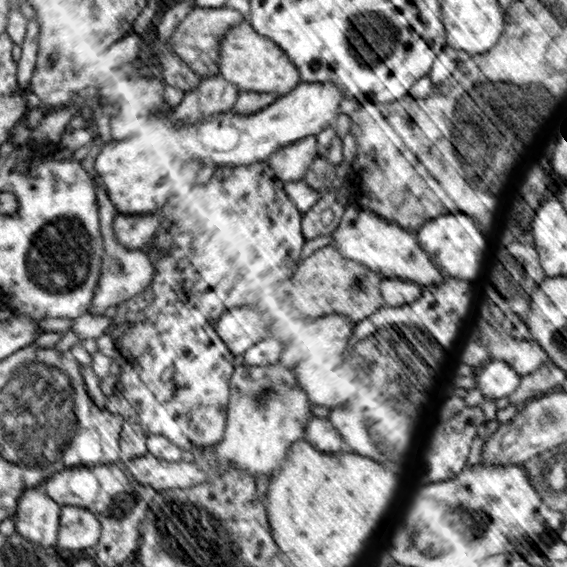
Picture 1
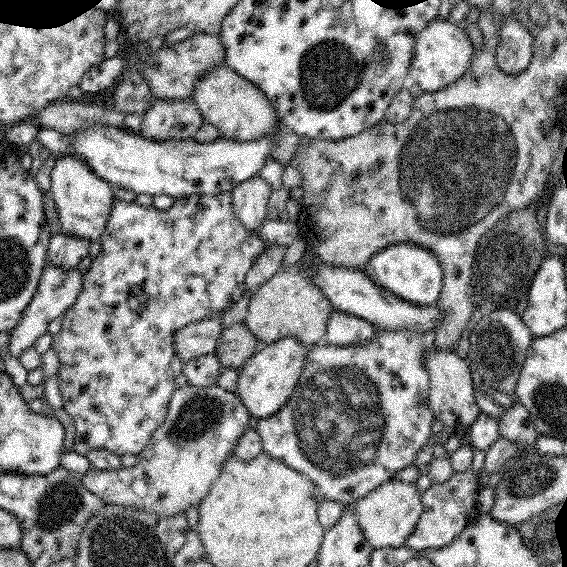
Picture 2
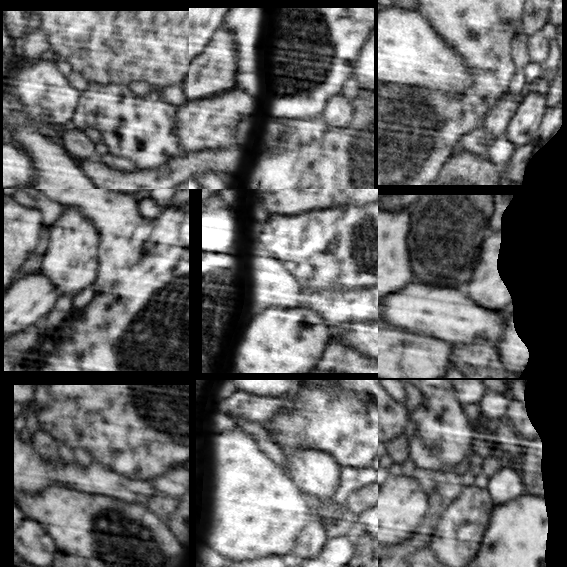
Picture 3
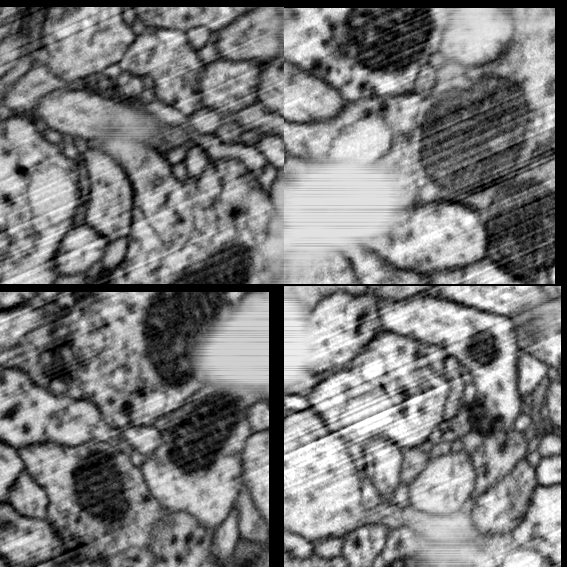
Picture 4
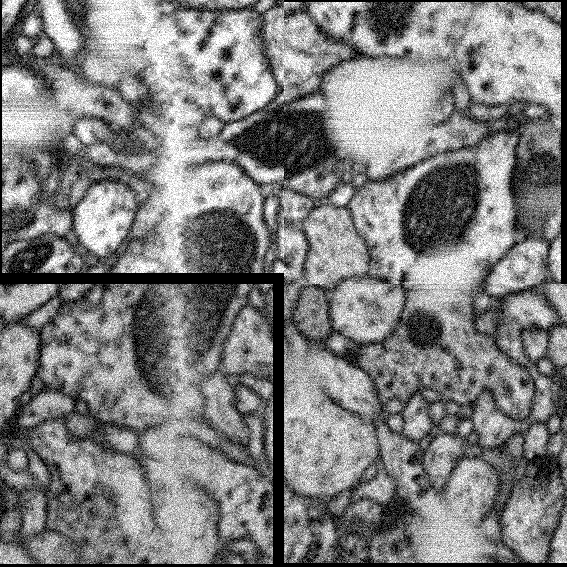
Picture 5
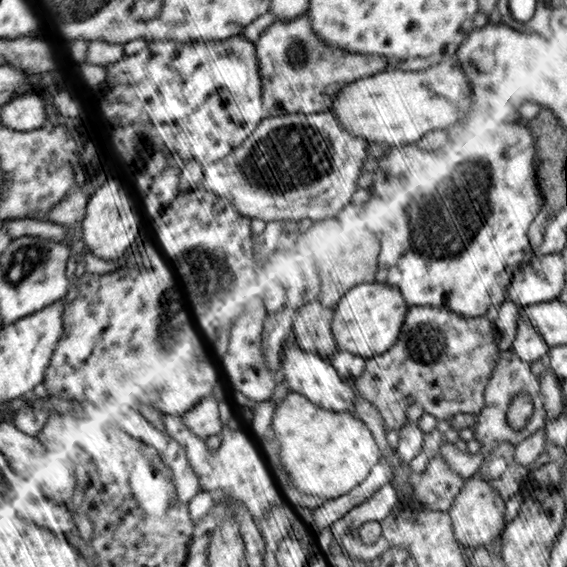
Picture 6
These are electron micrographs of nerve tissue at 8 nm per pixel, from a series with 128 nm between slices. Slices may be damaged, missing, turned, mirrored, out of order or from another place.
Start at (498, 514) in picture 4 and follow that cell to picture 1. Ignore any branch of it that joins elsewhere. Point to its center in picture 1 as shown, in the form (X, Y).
(448, 439)

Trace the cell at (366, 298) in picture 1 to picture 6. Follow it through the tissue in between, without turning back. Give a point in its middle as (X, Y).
(350, 253)

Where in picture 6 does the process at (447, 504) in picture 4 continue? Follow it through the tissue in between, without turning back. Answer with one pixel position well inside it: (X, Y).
(477, 516)

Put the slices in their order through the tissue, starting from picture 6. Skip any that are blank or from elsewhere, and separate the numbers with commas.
6, 5, 3, 4, 2, 1

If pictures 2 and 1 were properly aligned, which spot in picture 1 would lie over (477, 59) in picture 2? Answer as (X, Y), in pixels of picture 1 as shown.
(521, 21)

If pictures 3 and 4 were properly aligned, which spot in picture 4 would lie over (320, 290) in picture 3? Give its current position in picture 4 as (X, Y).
(380, 278)

